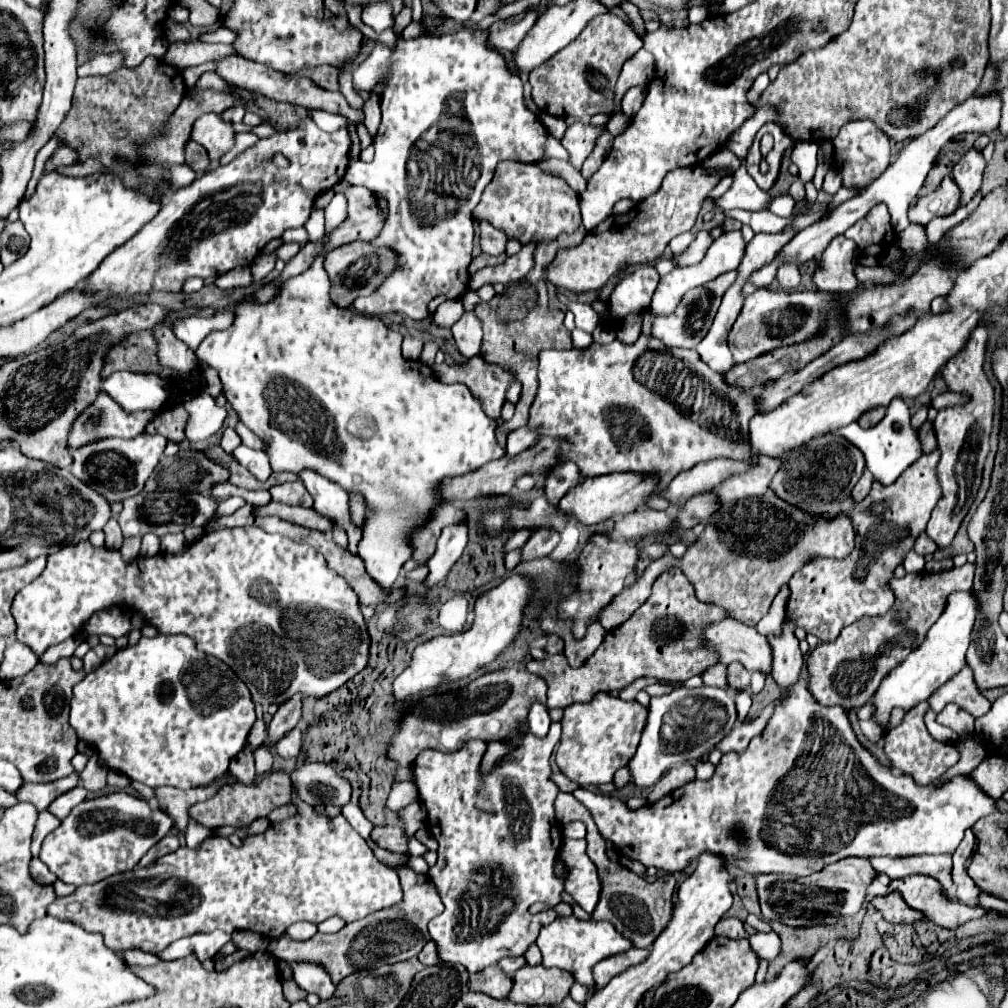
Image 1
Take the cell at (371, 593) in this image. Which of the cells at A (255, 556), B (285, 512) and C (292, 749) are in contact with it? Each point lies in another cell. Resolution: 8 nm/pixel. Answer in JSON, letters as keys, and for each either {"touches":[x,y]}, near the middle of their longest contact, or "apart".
{"A":{"touches":[297,542]},"B":{"touches":[275,516]},"C":"apart"}

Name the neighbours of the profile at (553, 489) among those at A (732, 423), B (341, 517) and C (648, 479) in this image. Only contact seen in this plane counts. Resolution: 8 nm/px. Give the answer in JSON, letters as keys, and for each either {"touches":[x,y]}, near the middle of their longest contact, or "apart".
{"A":{"touches":[577,466]},"B":"apart","C":{"touches":[570,490]}}

